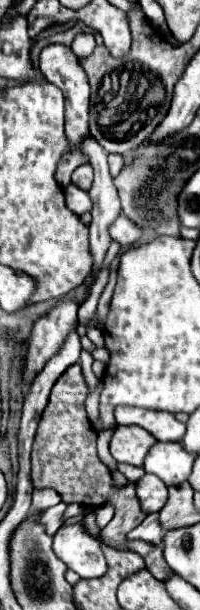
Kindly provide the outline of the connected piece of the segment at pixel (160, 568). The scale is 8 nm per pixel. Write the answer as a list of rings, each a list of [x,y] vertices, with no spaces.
[[[73,364],[67,368],[57,384],[51,390],[49,404],[41,416],[41,424],[35,434],[33,452],[31,452],[31,480],[33,486],[39,488],[53,488],[63,502],[77,502],[85,508],[99,508],[105,502],[111,502],[115,506],[115,518],[109,522],[109,526],[101,532],[101,542],[115,548],[115,550],[131,550],[145,558],[147,570],[161,582],[171,578],[173,570],[167,566],[163,558],[163,550],[159,546],[147,544],[147,542],[135,542],[127,540],[127,532],[141,524],[141,520],[147,516],[137,500],[135,486],[129,484],[125,488],[115,488],[109,468],[99,460],[95,440],[97,432],[93,426],[89,426],[89,418],[85,412],[85,398],[87,398],[87,384],[81,372],[81,364]]]

